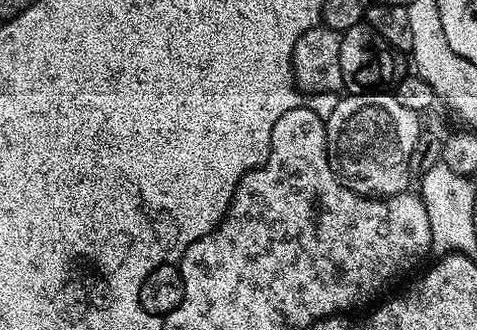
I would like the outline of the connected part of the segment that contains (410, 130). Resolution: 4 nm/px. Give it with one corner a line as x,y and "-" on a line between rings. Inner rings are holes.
392,91
355,92
345,94
338,99
335,110
331,110
325,120
325,137
327,138
327,158
331,170
342,184
346,184
360,196
375,196
384,198
400,192
410,191
411,173
408,162
411,160
411,150
414,150
416,140
423,131
418,113
407,110
392,94

